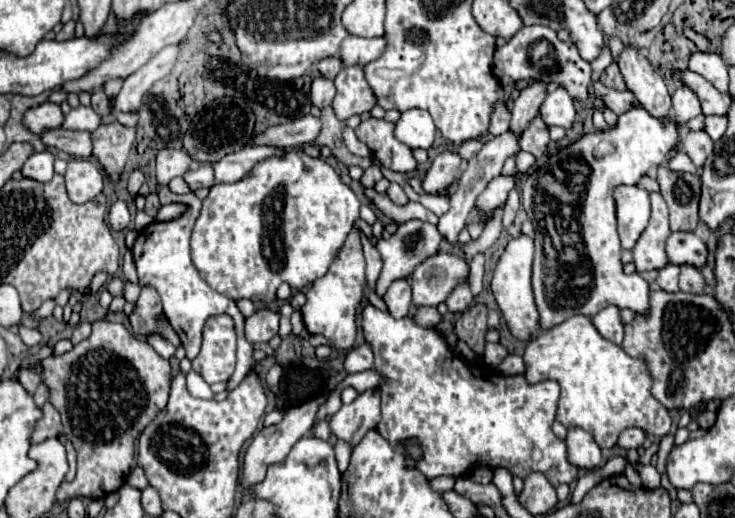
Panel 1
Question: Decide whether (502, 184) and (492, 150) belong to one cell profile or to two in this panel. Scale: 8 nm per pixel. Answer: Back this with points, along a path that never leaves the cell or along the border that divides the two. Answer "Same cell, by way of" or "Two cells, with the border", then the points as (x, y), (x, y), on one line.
Two cells, with the border (474, 211), (475, 201), (477, 200), (477, 197), (485, 190), (485, 187), (489, 184), (489, 181), (497, 177), (497, 175), (502, 174)

